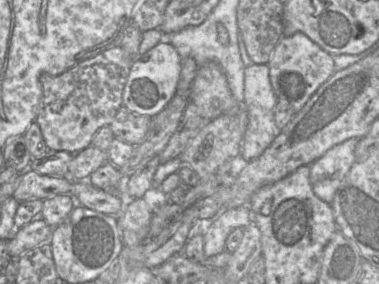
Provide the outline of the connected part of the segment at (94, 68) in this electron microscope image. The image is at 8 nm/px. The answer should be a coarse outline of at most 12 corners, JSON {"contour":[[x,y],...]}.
{"contour":[[118,46],[40,75],[35,121],[50,150],[91,145],[122,106]]}

